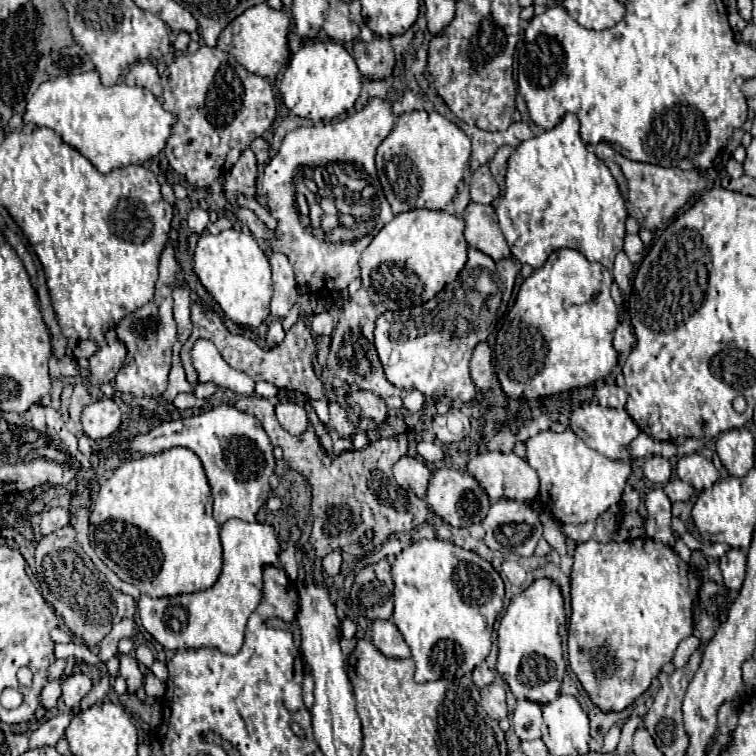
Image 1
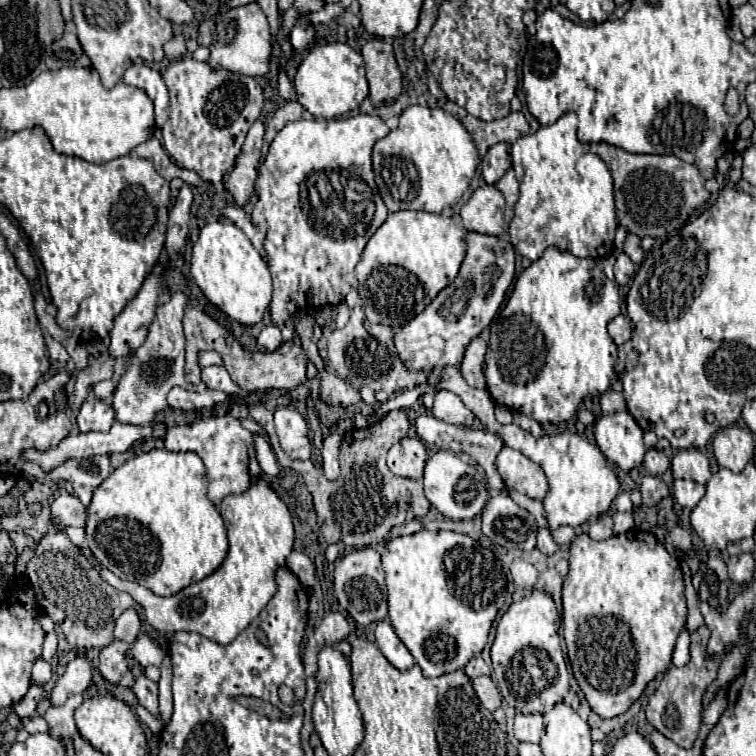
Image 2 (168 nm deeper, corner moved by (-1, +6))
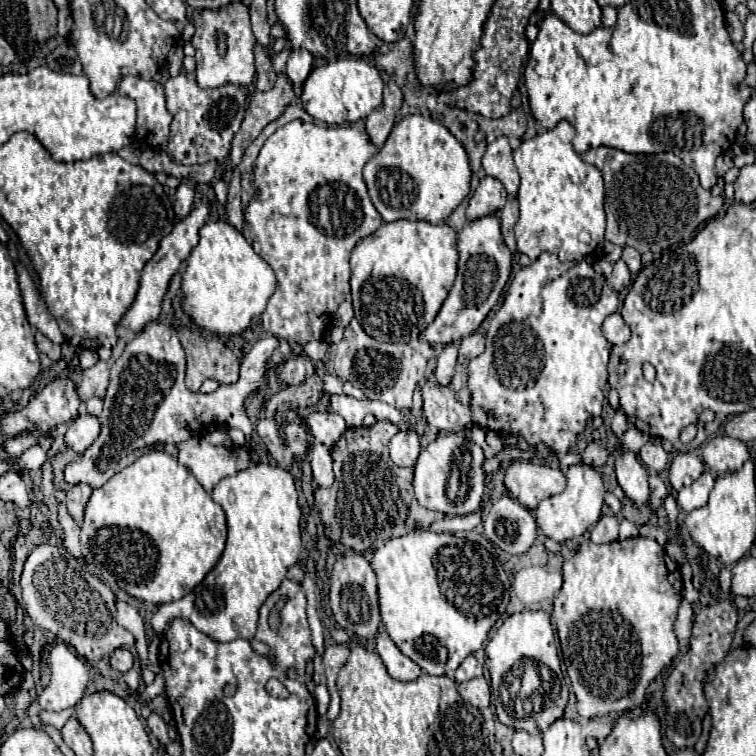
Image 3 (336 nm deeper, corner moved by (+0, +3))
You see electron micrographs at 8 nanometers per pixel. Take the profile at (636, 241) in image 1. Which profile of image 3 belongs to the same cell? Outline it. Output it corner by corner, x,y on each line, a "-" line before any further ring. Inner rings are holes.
625,247
625,249
623,249
623,257
621,257
621,259
627,263
627,267
629,267
631,275
635,277
635,275
639,273
639,269
641,269
641,255
639,255
639,251
637,251
637,249
633,249
633,247

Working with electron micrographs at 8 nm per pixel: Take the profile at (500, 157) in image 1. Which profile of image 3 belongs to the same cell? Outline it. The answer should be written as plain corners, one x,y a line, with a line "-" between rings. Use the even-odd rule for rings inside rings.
507,199
507,205
501,209
501,231
503,231
503,239
507,243
507,247
517,253
517,245
515,245
515,235
513,235
513,227
519,219
519,205
517,199

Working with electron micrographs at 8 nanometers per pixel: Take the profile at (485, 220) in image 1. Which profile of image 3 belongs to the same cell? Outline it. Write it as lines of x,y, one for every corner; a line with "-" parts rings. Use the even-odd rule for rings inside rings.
481,177
467,205
467,219
473,221
499,211
505,205
505,199
507,199
507,191
499,179

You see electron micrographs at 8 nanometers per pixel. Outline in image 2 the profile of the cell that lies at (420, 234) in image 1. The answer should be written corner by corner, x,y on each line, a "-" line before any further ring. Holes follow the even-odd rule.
400,210
390,214
368,240
362,260
356,266
360,282
358,292
368,320
392,328
408,322
456,278
464,254
466,230
460,228
454,218
422,210

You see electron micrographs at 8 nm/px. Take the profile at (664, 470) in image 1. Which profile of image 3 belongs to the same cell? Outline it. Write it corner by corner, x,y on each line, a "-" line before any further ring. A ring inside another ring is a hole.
647,441
643,447
641,447
641,461
649,467
649,469
655,469
657,473
659,471
663,471
665,469
665,465
667,465
667,461
669,461
669,457
667,457
667,453
663,451
663,447
661,445
657,445
657,443
651,443
651,441

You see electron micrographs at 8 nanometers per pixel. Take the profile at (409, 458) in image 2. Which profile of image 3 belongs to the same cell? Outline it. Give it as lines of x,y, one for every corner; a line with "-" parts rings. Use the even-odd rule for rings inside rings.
413,429
399,431
389,443
389,453
391,453
391,459
395,465
413,467
417,461
417,455
421,453
417,431
413,431

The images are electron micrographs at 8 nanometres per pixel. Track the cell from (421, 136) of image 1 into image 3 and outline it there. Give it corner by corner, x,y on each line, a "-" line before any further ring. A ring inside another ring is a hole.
407,115
393,127
379,153
365,165
363,177
369,197
385,223
409,219
435,225
445,221
469,195
471,169
465,149
447,127
423,115

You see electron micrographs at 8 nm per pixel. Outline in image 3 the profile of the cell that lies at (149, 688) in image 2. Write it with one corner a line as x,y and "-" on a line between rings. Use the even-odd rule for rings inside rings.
151,713
151,715
149,715
149,719
147,719
147,725
149,725
151,733
155,735
155,739
157,739
161,745
167,745
167,743
171,741
171,739
169,739
169,735
167,735
167,723
165,723
159,715

